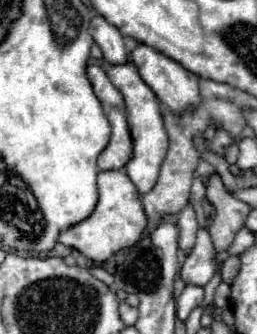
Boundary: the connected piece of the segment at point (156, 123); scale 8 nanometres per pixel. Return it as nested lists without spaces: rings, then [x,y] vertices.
[[[128,61],[124,65],[106,65],[106,75],[112,81],[112,85],[116,85],[116,89],[122,93],[124,103],[126,103],[128,127],[130,127],[132,145],[134,145],[134,157],[126,165],[126,173],[128,173],[130,181],[136,185],[136,189],[140,191],[140,195],[144,195],[156,183],[164,153],[168,149],[168,135],[166,135],[164,119],[160,113],[160,101],[154,95],[154,91],[142,81],[142,77],[138,75],[138,69],[132,61]]]

